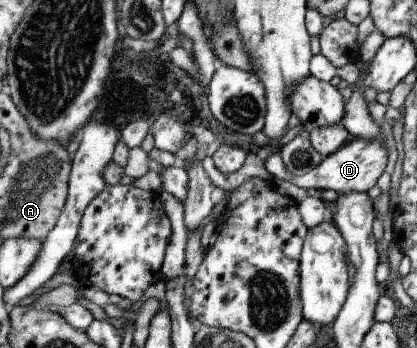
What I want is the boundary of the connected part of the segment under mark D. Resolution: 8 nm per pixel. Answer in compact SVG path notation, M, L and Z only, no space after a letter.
M352 137L337 151L322 158L317 167L309 170L305 175L292 175L289 180L283 180L305 189L333 189L338 194L348 194L352 191L367 192L376 185L379 177L383 175L387 157L387 148L379 138L368 140Z

